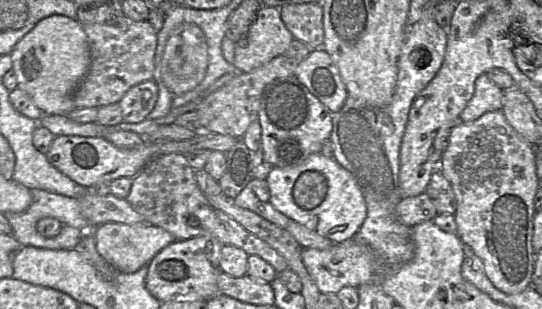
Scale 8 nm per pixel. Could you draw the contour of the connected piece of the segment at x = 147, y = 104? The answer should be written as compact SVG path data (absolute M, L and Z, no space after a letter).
M154 79L144 81L128 90L119 102L123 122L133 124L147 119L158 99L158 86Z

